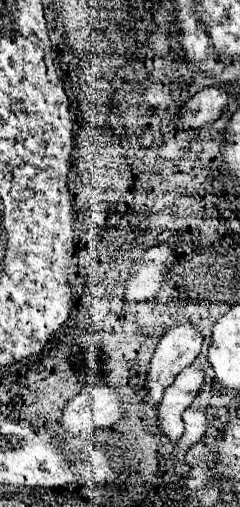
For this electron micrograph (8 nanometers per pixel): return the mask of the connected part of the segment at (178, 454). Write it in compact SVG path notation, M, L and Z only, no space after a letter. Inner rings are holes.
M191 408L185 410L183 412L183 422L185 422L185 432L177 440L177 446L173 448L173 466L175 466L177 474L181 474L181 470L183 470L185 452L203 438L205 428L207 428L207 418L199 410L191 410Z

